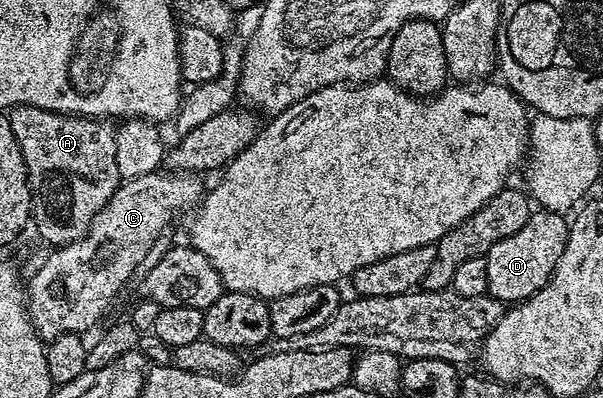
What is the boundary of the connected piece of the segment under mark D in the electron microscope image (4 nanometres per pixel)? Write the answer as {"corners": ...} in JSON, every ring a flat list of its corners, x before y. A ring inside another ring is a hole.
{"corners":[[535,209,520,232,508,236,508,240,500,240,500,244,492,244,485,254,488,276,486,293,504,304,517,304,544,288,556,268,556,260,560,260,564,253,569,231,569,221,563,215]]}

